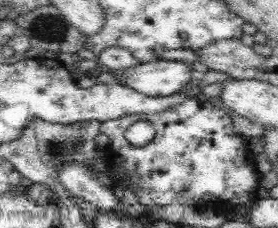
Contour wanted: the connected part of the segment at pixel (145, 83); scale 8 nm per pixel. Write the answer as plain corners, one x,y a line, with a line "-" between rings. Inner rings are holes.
154,60
149,63
138,63
132,68
123,70
118,77
118,83
127,86
148,97
167,97
177,91
181,91
191,76
195,73
191,70
191,65
179,61

